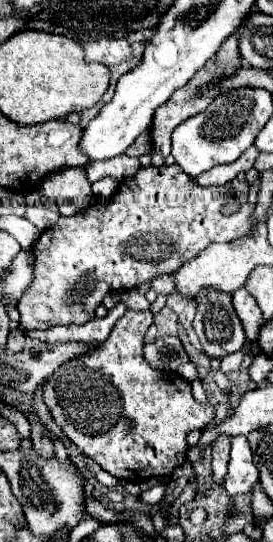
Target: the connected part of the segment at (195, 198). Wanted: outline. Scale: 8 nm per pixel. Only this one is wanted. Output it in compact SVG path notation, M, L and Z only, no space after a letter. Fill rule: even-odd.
M172 164L172 166L148 166L148 168L140 168L138 174L134 174L132 178L126 178L126 180L120 180L120 186L118 190L114 192L114 196L108 199L94 199L93 202L80 210L78 214L74 216L60 216L58 222L50 228L46 228L42 232L42 236L38 238L38 242L32 246L32 254L34 254L34 280L32 284L26 288L26 292L22 294L22 300L18 302L18 312L20 312L20 326L24 328L42 328L42 330L48 330L52 326L60 326L60 324L86 324L88 320L94 318L94 312L96 308L102 304L102 298L108 294L108 292L118 292L118 290L132 290L144 282L150 282L154 276L160 276L160 274L174 274L182 264L190 262L192 258L196 258L208 244L212 242L232 242L248 232L254 230L256 226L256 218L254 218L254 204L248 202L248 182L246 180L232 180L230 186L214 186L214 188L202 188L198 184L194 184L194 180L190 176L186 176L182 172L182 168L178 168L178 164ZM230 190L236 190L238 196L240 196L240 210L232 216L222 216L220 214L220 208L222 204L228 200L228 194Z

